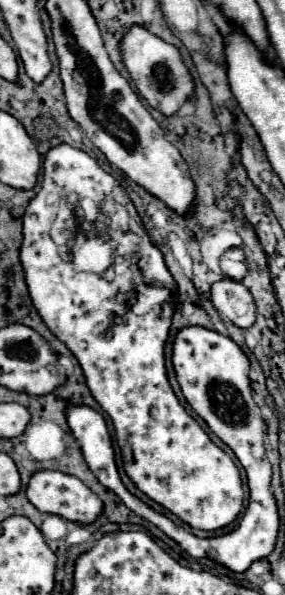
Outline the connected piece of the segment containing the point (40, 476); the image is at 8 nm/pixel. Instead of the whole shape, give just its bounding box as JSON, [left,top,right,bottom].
[27,469,103,523]

